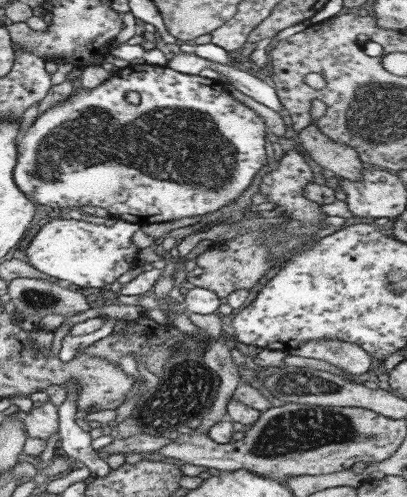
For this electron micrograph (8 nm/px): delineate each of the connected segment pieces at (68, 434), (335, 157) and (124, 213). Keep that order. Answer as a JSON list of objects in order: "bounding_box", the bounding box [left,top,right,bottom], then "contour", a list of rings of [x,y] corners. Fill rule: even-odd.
[{"bounding_box":[56,381,110,478],"contour":[[[74,381],[66,382],[67,394],[65,400],[56,407],[57,426],[60,447],[64,454],[77,461],[80,466],[89,469],[90,478],[103,477],[109,473],[110,468],[107,466],[105,459],[97,460],[97,451],[90,446],[92,440],[88,432],[83,431],[77,424],[75,418],[79,415],[76,410],[77,404],[74,402],[76,398],[76,390]]]},{"bounding_box":[297,124,364,180],"contour":[[[313,124],[299,131],[297,138],[301,150],[323,169],[329,169],[331,174],[346,180],[361,180],[361,168],[364,164],[349,146],[329,140],[327,136],[319,133]]]},{"bounding_box":[12,64,268,224],"contour":[[[129,64],[127,67],[116,69],[101,84],[93,89],[85,90],[76,84],[75,92],[62,104],[47,108],[43,114],[38,114],[36,120],[25,130],[16,145],[16,163],[12,177],[15,186],[23,191],[23,195],[30,194],[31,198],[41,206],[51,210],[66,210],[79,206],[99,206],[105,208],[110,216],[129,219],[137,224],[152,222],[169,222],[179,220],[185,216],[201,216],[215,212],[221,206],[231,204],[237,196],[249,186],[255,173],[268,162],[265,154],[265,130],[262,118],[241,101],[233,98],[219,80],[214,81],[197,74],[181,74],[167,66],[149,66],[149,64]],[[133,90],[139,93],[139,103],[130,104],[125,99],[125,93]]]}]

